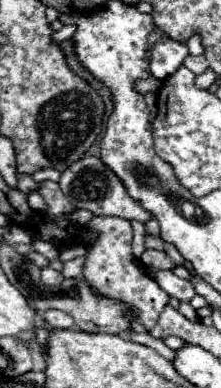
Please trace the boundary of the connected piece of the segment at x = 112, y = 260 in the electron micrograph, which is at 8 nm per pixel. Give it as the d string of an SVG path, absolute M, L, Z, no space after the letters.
M95 217L87 227L97 231L99 239L97 239L97 243L89 245L87 261L83 265L85 281L93 289L97 289L103 297L109 297L109 299L115 299L115 301L121 301L121 303L129 305L135 311L137 319L147 329L153 329L157 319L159 319L159 313L169 303L169 295L157 285L157 281L153 281L143 271L137 269L137 265L133 261L135 257L131 253L131 239L133 239L131 223L125 221L125 219L101 219L101 217Z

